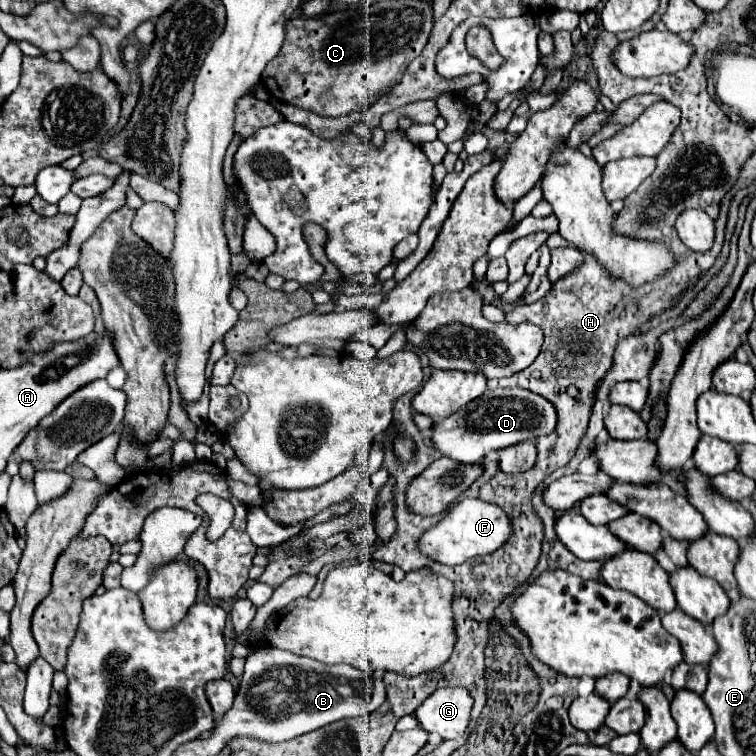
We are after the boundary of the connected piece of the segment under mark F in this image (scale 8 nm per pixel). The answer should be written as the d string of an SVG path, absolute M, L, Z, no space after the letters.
M463 499L449 511L449 515L441 523L437 523L421 537L419 549L423 555L443 565L461 565L473 557L493 553L511 537L511 533L511 521L507 513L499 509L499 505L485 503L481 499Z

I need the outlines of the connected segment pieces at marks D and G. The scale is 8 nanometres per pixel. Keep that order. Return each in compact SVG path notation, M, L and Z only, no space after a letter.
M495 389L465 405L451 417L435 423L433 445L443 455L459 463L479 463L489 451L499 451L509 445L519 445L529 439L553 433L557 425L555 407L545 397L529 393L527 389Z
M463 687L437 689L417 709L419 725L429 733L439 733L443 739L457 739L465 733L471 719L473 697Z

